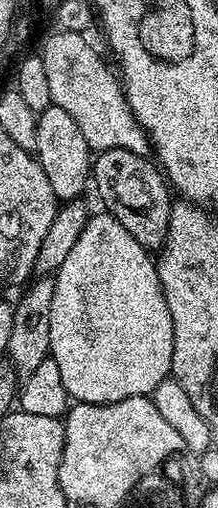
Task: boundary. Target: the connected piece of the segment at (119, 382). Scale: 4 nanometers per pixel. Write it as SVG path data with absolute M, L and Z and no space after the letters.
M100 213L92 214L87 220L85 229L81 229L81 237L77 237L73 249L69 249L69 257L65 257L65 265L61 265L53 275L55 288L53 289L53 313L49 321L49 345L51 353L49 358L57 361L57 369L63 378L68 396L75 403L112 403L113 401L125 401L125 397L137 397L138 395L150 396L151 392L161 385L171 375L171 362L173 361L173 317L169 317L169 305L163 296L163 286L159 280L159 269L152 252L146 251L125 230L125 225L117 221L111 215Z

